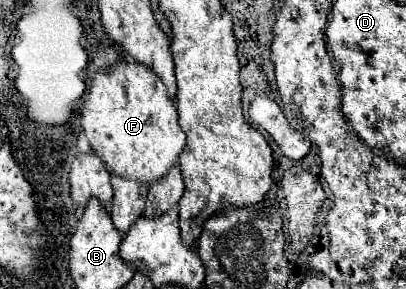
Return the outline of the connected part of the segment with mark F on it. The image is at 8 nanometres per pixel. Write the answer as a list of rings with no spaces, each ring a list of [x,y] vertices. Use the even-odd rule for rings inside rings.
[[[131,60],[117,62],[91,76],[89,90],[83,98],[81,126],[91,144],[91,150],[103,160],[111,174],[127,176],[145,186],[151,186],[159,178],[163,178],[171,170],[171,166],[179,162],[179,154],[185,150],[185,132],[177,122],[177,108],[175,102],[167,96],[165,84],[147,66]]]

